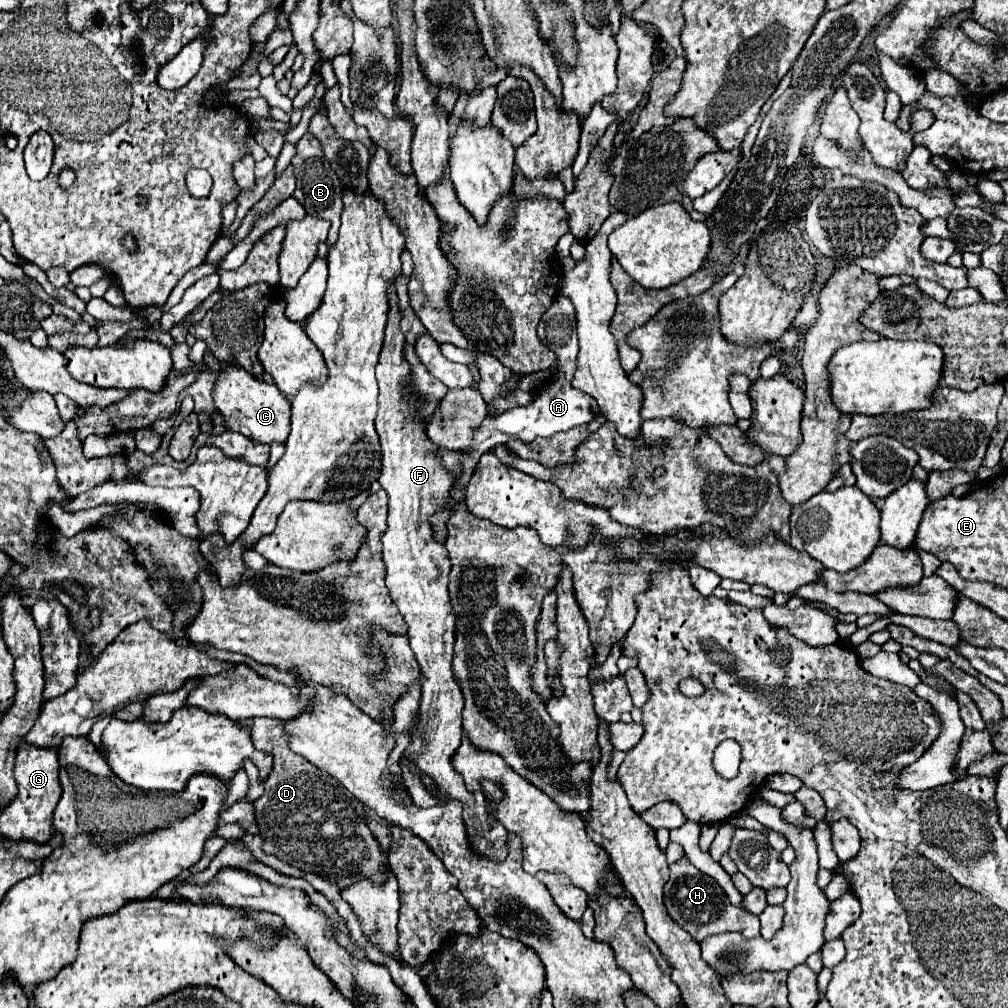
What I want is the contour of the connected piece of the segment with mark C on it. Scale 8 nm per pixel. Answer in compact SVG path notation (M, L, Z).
M227 365L219 373L213 389L213 403L223 415L223 425L227 431L237 431L259 443L285 443L289 435L291 403L279 393L275 385L269 385L263 379L255 379L239 365Z

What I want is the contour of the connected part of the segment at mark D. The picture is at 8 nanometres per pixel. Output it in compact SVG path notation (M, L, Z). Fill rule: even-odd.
M255 717L243 723L251 727L251 739L257 750L269 752L275 759L275 767L265 779L265 793L253 803L263 851L301 871L337 883L341 891L361 879L383 885L389 861L367 825L365 805L353 795L347 795L331 775L311 767L311 763L287 747L281 719Z

